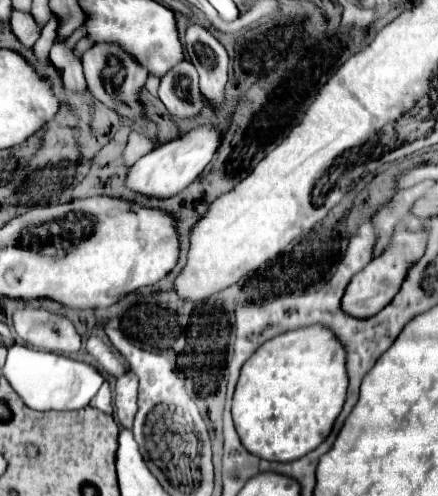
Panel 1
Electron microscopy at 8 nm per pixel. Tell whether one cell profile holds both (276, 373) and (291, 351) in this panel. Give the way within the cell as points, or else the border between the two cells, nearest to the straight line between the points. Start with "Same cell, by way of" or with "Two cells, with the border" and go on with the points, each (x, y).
Same cell, by way of (278, 362)

